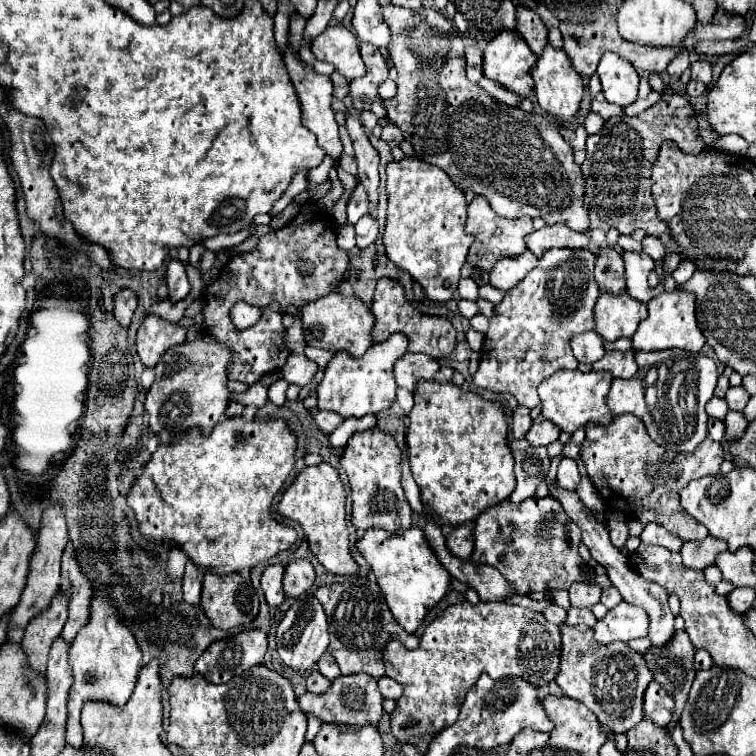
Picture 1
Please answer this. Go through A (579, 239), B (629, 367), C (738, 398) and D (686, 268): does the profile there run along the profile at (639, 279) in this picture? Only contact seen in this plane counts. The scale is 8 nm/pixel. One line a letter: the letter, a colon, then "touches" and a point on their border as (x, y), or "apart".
A: apart
B: apart
C: apart
D: apart

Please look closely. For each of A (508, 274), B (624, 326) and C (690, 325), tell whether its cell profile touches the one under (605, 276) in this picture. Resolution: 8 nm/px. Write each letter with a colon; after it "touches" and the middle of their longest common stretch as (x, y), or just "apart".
A: apart
B: touches (612, 293)
C: apart

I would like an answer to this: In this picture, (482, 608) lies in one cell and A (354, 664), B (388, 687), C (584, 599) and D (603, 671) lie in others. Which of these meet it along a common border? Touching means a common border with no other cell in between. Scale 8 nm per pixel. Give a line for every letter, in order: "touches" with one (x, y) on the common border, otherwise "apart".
A: touches (401, 644)
B: touches (398, 683)
C: apart
D: touches (561, 652)

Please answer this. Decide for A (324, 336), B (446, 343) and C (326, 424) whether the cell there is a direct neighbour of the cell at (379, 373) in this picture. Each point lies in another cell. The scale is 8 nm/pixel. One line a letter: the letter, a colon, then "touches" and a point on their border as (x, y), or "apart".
A: touches (353, 355)
B: touches (395, 333)
C: touches (333, 411)

